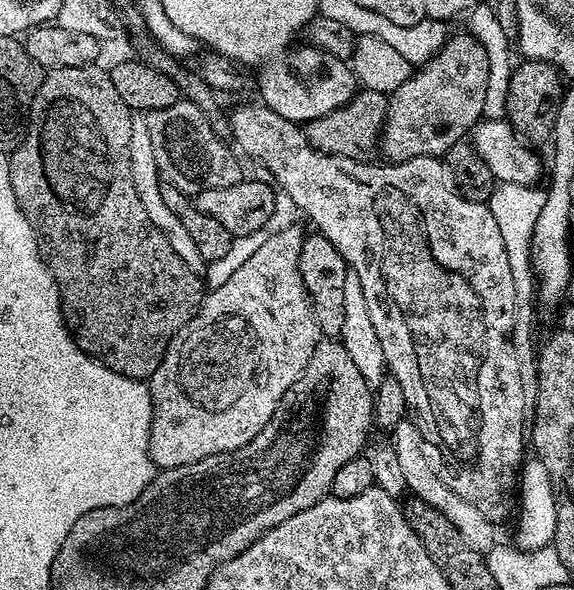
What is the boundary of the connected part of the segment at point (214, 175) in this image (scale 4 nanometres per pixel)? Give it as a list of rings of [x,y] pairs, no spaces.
[[[180,100],[170,107],[148,111],[144,117],[151,136],[157,173],[164,185],[174,186],[187,195],[196,196],[204,190],[231,188],[243,181],[241,166],[237,163],[238,155],[225,147],[226,139],[214,132],[207,116],[199,112],[194,102]]]

